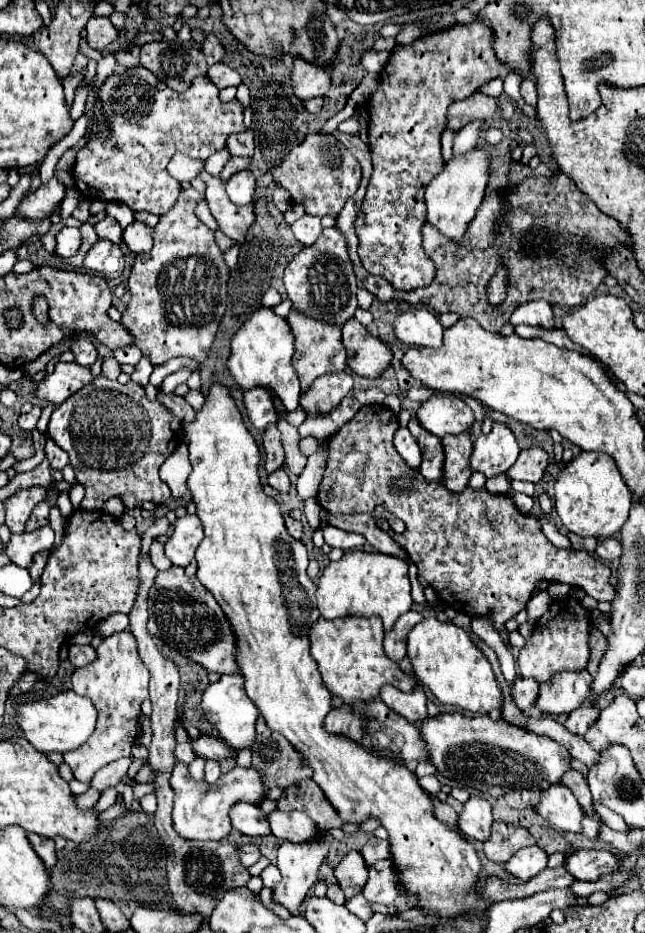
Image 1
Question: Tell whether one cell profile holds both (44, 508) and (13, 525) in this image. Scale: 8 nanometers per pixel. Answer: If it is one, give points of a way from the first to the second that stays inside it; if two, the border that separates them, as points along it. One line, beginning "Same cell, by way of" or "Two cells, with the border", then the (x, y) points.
Two cells, with the border (25, 531), (25, 524), (27, 523), (27, 520), (30, 518), (30, 515), (32, 514), (34, 507), (38, 503), (41, 503), (42, 501), (46, 500)

